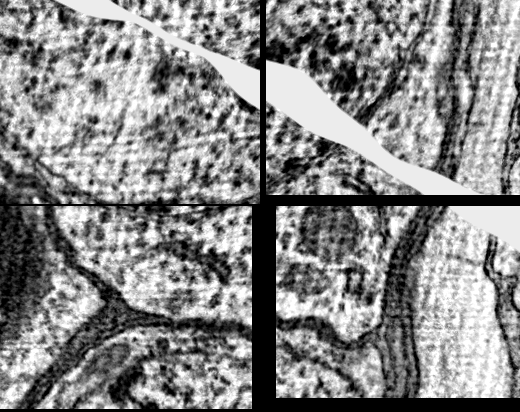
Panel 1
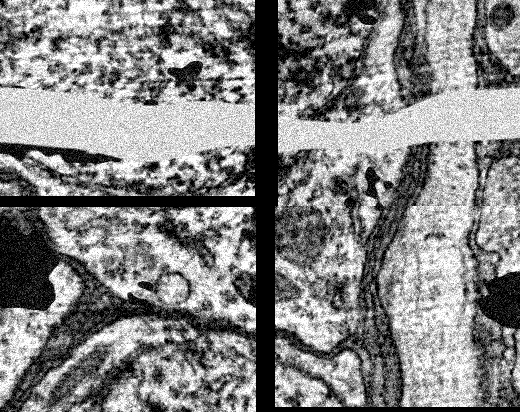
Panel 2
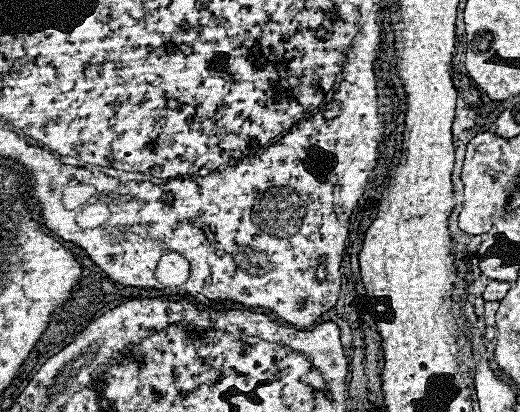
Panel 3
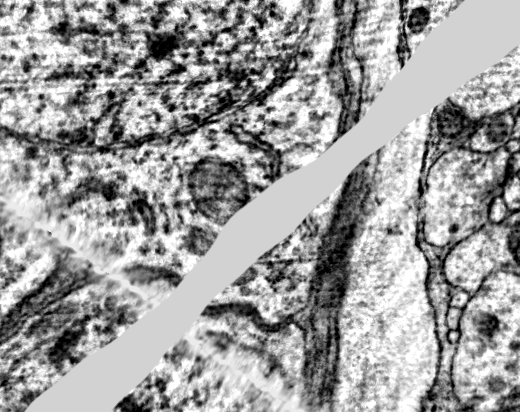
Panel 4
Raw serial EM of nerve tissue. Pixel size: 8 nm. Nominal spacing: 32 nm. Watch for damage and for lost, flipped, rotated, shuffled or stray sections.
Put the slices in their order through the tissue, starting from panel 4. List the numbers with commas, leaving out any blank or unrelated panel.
4, 1, 2, 3

